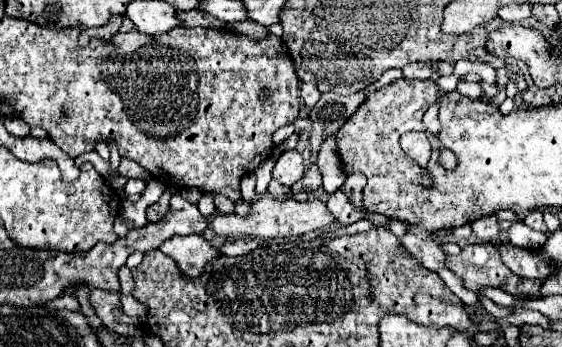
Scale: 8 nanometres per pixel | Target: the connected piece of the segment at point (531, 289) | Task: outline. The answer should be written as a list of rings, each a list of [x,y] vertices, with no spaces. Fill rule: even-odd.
[[[489,243],[467,245],[459,255],[447,255],[447,269],[451,269],[471,291],[479,291],[483,287],[499,287],[511,295],[537,295],[541,287],[541,283],[513,275],[501,263],[497,249],[489,247]]]

